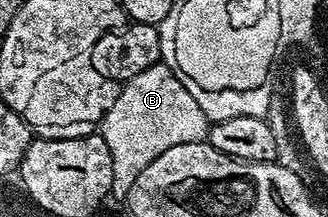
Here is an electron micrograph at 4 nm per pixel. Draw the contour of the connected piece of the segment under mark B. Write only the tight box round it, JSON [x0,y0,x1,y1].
[99,62,210,200]

